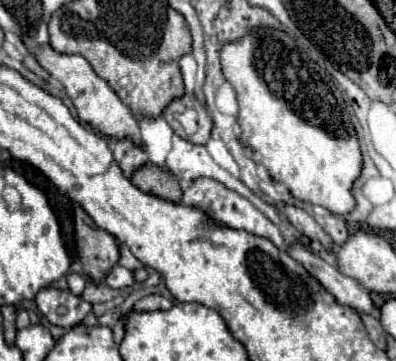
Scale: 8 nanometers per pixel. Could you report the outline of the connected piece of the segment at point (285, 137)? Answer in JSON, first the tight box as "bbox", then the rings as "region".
{"bbox":[221,27,363,215],"region":[[[259,27],[243,39],[223,45],[221,65],[225,79],[233,85],[239,101],[237,121],[243,131],[241,143],[251,151],[251,159],[263,165],[277,183],[283,183],[295,199],[321,205],[335,215],[349,215],[355,209],[351,189],[361,175],[363,159],[349,111],[341,99],[333,97],[331,81],[325,71],[313,63],[287,33],[267,27]]]}

